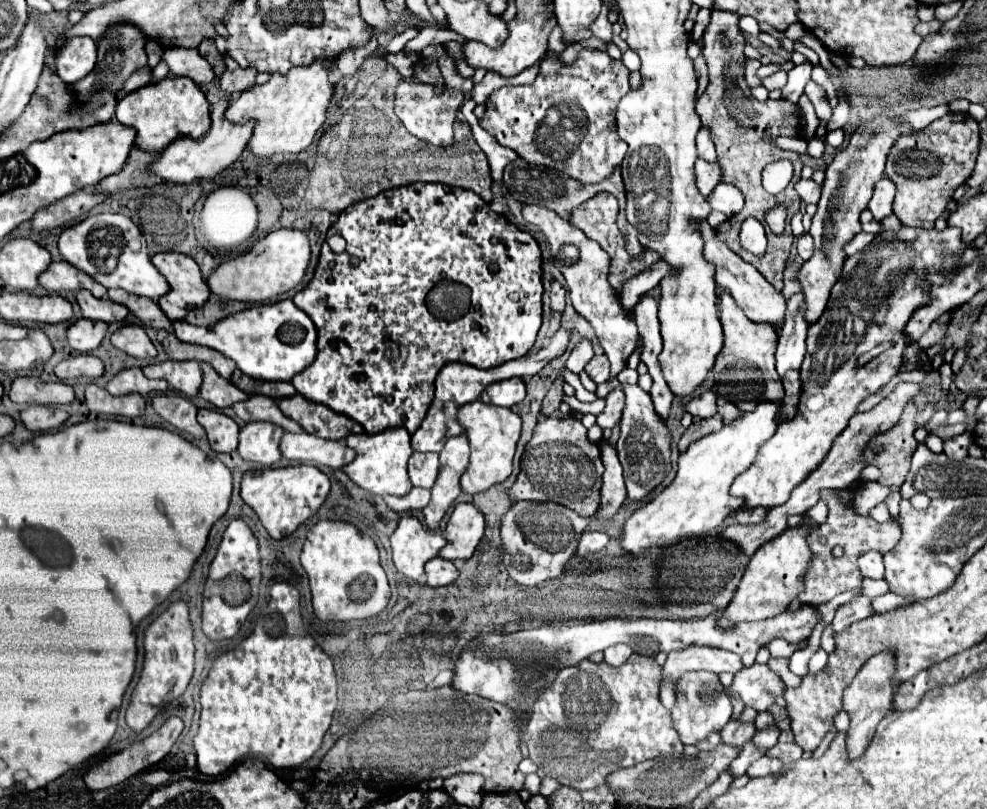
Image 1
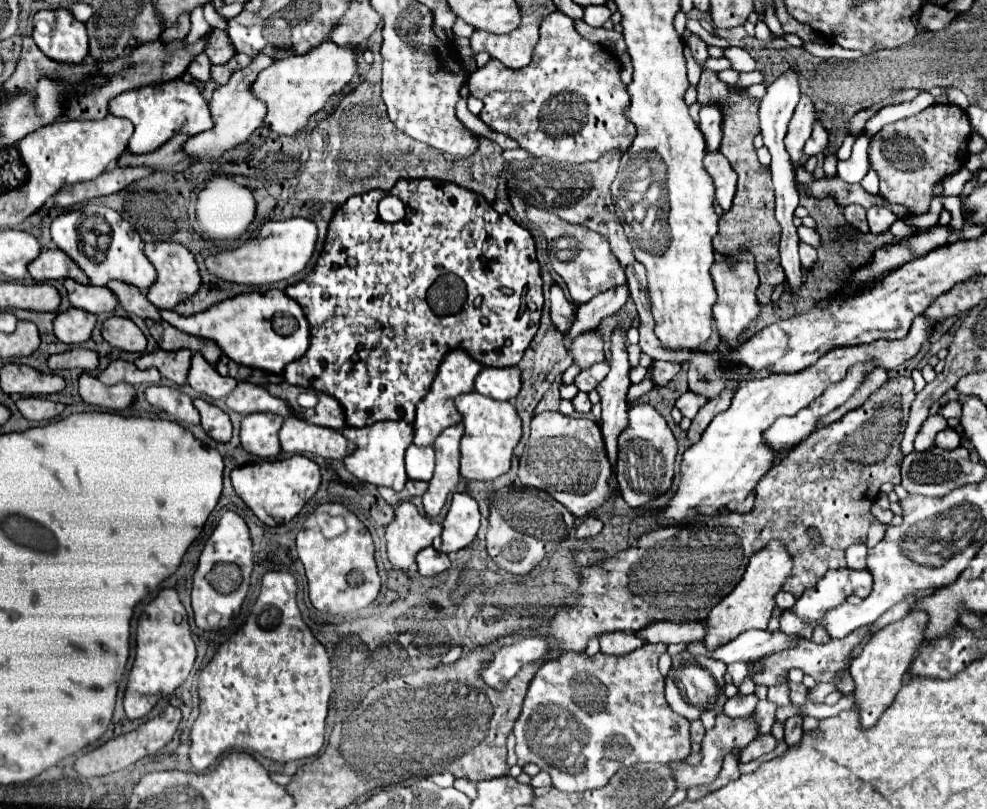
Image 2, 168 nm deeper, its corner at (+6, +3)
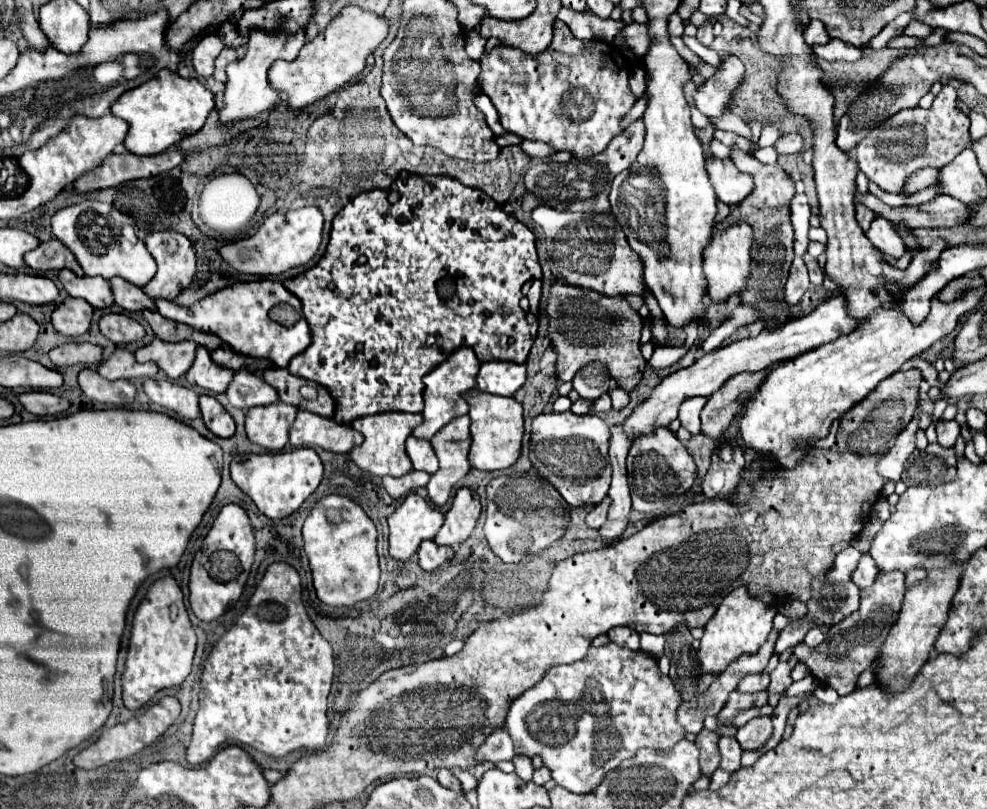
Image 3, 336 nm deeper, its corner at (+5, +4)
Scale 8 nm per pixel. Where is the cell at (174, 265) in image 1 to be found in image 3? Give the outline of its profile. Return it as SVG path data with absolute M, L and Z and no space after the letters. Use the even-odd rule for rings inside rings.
M165 231L165 233L149 233L145 239L147 251L153 255L153 259L157 261L157 273L155 277L143 287L143 291L151 297L151 299L167 299L173 301L181 291L189 289L197 271L195 265L195 249L193 243L181 235L181 233L173 233L173 231Z

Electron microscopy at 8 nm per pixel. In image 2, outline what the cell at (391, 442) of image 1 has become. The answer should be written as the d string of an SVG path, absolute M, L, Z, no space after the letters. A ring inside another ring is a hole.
M404 420L396 422L374 422L372 426L362 428L344 428L344 438L356 444L356 450L344 458L348 472L352 472L358 480L370 482L376 486L388 486L392 490L402 490L408 476L404 470L404 450L412 444L412 424Z

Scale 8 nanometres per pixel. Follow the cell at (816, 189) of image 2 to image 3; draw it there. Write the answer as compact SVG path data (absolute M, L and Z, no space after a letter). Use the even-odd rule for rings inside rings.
M855 191L855 201L863 203L881 217L887 217L895 225L917 229L917 227L955 227L963 225L969 219L969 209L949 195L939 195L917 207L889 207L873 193Z

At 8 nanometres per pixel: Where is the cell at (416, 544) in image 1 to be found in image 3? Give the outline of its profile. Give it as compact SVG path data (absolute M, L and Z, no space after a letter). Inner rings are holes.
M407 495L389 521L389 555L409 561L425 539L435 539L443 525L443 513L431 507L423 497Z

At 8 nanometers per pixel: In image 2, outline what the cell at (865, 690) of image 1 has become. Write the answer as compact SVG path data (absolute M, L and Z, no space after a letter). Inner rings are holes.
M906 614L902 620L892 622L884 626L880 632L876 632L864 646L862 654L852 660L850 674L856 682L854 708L860 710L864 728L876 724L880 714L894 702L898 690L902 688L904 674L910 670L914 652L924 642L924 622L926 622L924 614Z

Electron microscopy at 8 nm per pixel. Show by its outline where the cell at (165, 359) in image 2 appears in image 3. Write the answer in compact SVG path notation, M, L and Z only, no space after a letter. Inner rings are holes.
M153 339L147 347L137 349L135 357L139 363L155 363L159 369L167 373L169 379L177 379L189 371L195 359L195 343L181 341L181 343L165 343L161 339Z

